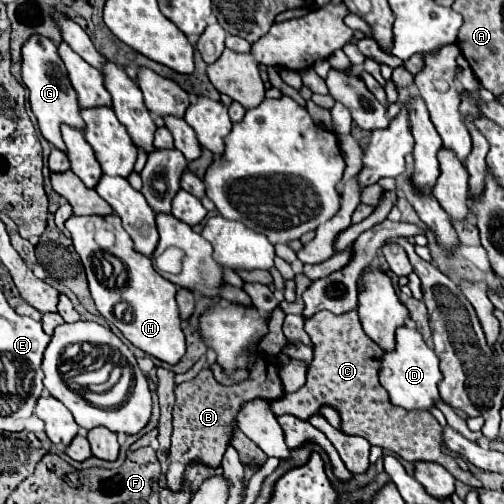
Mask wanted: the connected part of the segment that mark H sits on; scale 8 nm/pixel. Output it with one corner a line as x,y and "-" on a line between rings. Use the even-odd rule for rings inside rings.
115,213
111,215
73,215
65,221
65,227
71,233
75,251
81,257
81,263
87,273
89,281
89,291
93,295
97,311
111,323
115,325
135,347
143,349
147,355
157,357
169,365
175,365
183,353
185,353
185,335
181,331
181,319
175,303
175,293
177,285
161,277
153,265
151,259
139,251
135,251
135,245
131,237
125,233
121,227
121,221
-
99,231
109,231
113,233
115,241
111,247
101,249
97,243
97,233
-
117,303
127,303
131,309
131,317
117,317
115,315
115,305

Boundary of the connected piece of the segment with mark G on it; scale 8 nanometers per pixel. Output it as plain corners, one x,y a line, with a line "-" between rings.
31,35
21,47
21,77
23,77
23,85
29,89
29,105
37,117
41,135
51,145
65,151
65,143
61,139
59,125
65,123
65,125
71,125
75,129
83,129
83,119
79,117
79,105
77,105
75,89
69,83
63,61
59,61
57,45
53,45
47,37
41,37
41,35
33,37

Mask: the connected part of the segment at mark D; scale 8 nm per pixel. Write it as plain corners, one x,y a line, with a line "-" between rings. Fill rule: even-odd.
399,327
397,329
397,347
393,353
385,353
383,365
379,371
379,381
387,389
391,403
407,409
407,411
429,411
435,407
439,399
439,381
443,379
439,371
439,361
431,347
423,341
417,329

